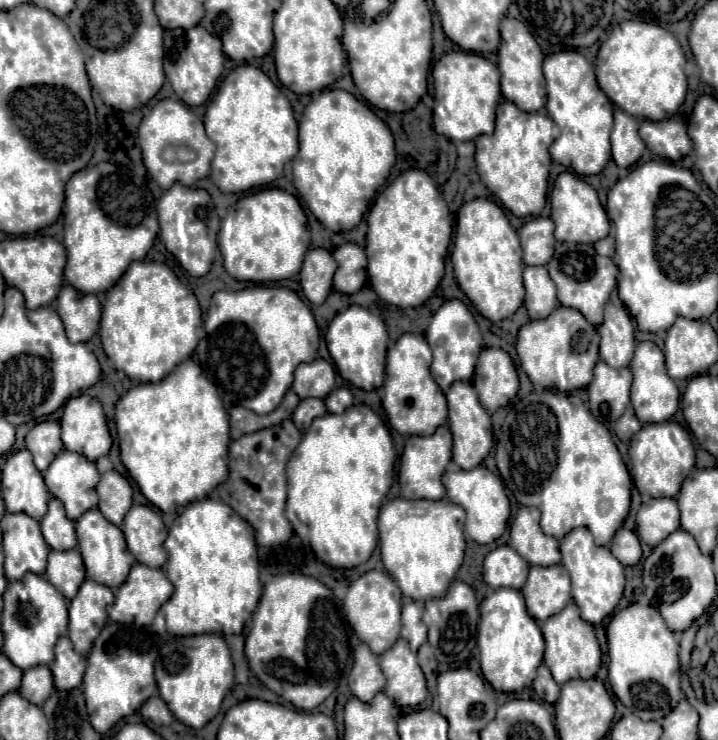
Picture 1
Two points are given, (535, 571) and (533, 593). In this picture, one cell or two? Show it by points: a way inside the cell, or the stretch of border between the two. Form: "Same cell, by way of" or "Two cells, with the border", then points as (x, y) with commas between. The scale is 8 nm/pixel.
Same cell, by way of (533, 584)

